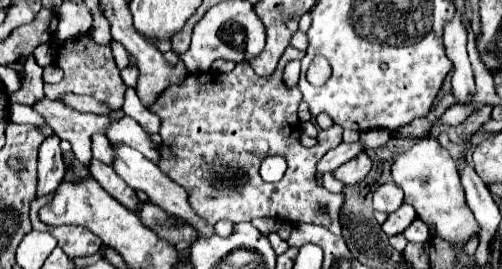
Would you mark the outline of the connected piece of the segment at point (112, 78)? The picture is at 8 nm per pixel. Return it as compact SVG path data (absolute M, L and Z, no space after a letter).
M89 33L79 35L75 39L67 39L63 45L57 49L57 61L55 65L65 71L63 79L59 85L45 85L45 95L53 101L59 101L65 93L75 93L75 95L89 95L95 97L97 101L105 103L111 111L119 111L123 107L123 95L125 95L125 83L121 81L121 75L117 71L113 53L109 47L97 45Z

